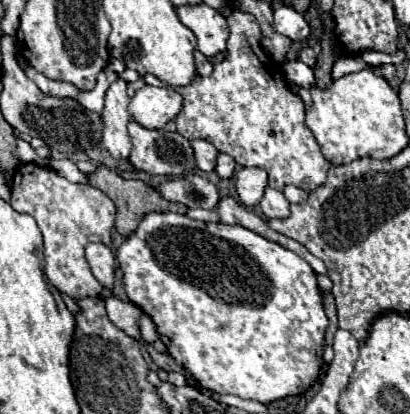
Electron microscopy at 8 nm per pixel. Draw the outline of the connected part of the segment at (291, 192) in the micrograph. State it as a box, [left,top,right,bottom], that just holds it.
[283,184,307,204]

